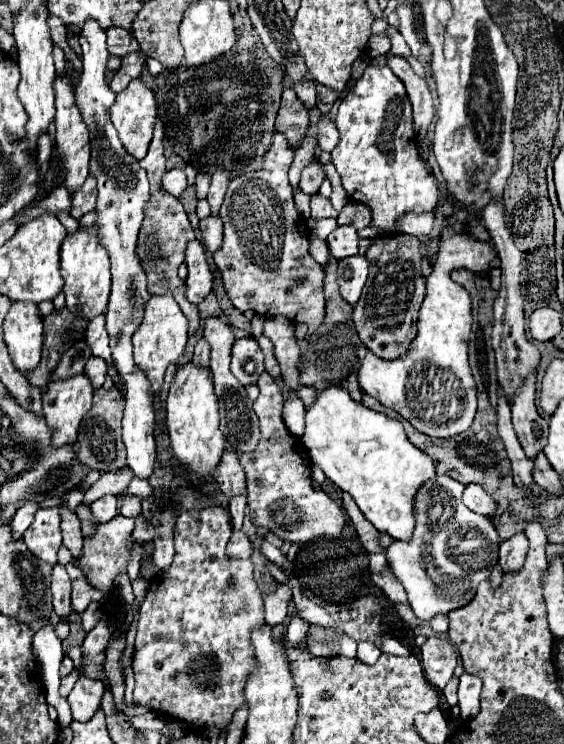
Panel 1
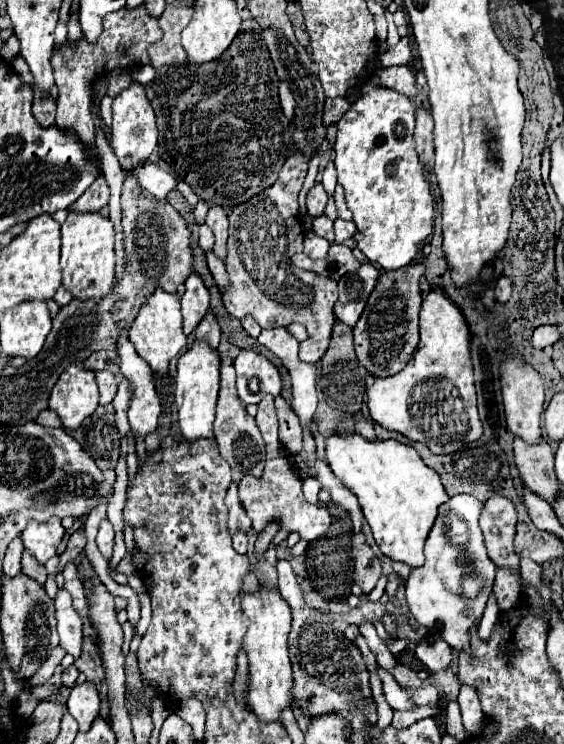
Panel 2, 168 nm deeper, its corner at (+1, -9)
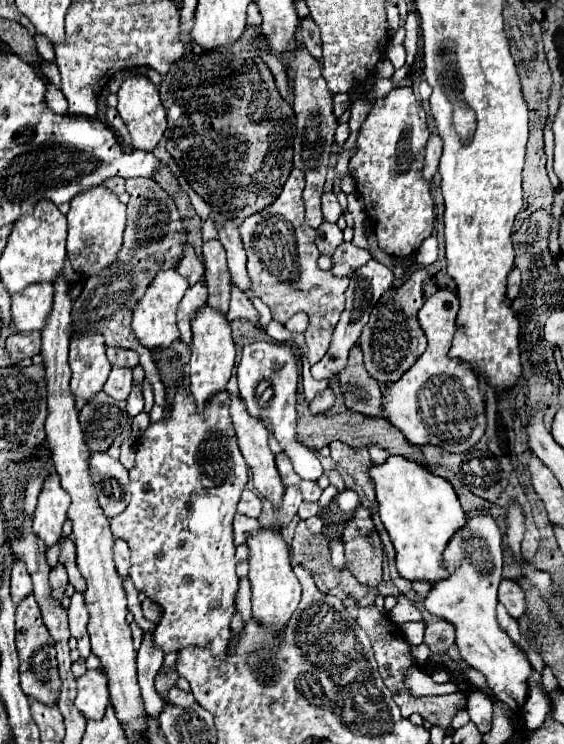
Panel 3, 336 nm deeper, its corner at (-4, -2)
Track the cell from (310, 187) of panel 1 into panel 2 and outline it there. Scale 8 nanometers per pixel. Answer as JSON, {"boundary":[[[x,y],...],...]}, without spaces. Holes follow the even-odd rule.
{"boundary":[[[315,185],[309,195],[307,195],[307,211],[311,217],[319,217],[323,215],[325,211],[325,205],[327,205],[327,193],[321,185]]]}

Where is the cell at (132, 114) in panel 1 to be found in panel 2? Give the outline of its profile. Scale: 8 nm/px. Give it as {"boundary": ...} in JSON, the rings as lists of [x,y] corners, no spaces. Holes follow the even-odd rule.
{"boundary":[[[131,83],[113,99],[113,131],[111,131],[111,147],[121,161],[121,167],[129,171],[139,163],[145,163],[151,151],[157,145],[157,121],[155,111],[145,95],[145,87],[139,83]]]}

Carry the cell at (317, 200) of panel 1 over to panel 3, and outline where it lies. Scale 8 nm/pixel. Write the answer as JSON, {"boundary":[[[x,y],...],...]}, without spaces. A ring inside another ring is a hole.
{"boundary":[[[322,222],[316,230],[316,246],[320,254],[332,254],[334,248],[342,242],[342,230],[332,222]]]}

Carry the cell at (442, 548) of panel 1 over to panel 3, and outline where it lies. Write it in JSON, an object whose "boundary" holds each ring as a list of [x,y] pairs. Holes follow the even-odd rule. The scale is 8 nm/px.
{"boundary":[[[478,512],[476,516],[468,516],[466,524],[452,534],[442,556],[442,566],[448,570],[448,578],[430,586],[424,598],[424,608],[430,614],[454,624],[456,646],[462,660],[466,660],[472,668],[480,670],[488,678],[492,692],[502,702],[518,710],[528,698],[528,676],[532,666],[528,664],[524,652],[520,652],[520,648],[496,622],[496,590],[502,580],[504,558],[500,540],[500,528],[490,514]]]}

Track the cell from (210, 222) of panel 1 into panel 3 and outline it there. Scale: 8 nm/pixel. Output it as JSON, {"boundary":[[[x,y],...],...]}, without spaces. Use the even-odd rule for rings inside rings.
{"boundary":[[[232,282],[232,290],[230,290],[230,294],[232,294],[232,298],[230,298],[230,310],[228,310],[226,318],[228,318],[228,320],[246,318],[246,320],[250,320],[250,322],[256,324],[256,320],[258,320],[258,312],[254,310],[252,302],[248,300],[248,296],[246,296],[240,288],[236,288],[234,282]]]}

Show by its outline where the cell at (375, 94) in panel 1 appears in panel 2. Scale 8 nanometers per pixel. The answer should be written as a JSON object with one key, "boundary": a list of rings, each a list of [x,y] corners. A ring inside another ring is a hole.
{"boundary":[[[367,83],[361,99],[351,105],[337,127],[335,167],[361,235],[357,247],[371,263],[379,263],[387,271],[409,265],[421,243],[433,233],[435,217],[435,201],[413,141],[413,101],[397,91]]]}

